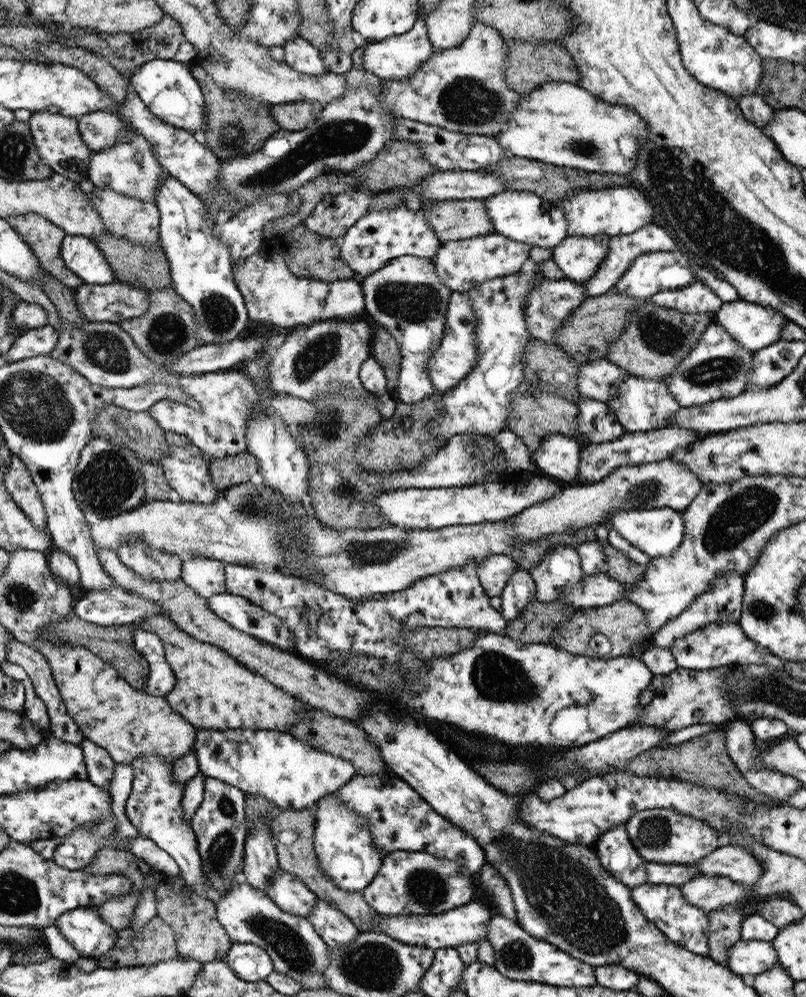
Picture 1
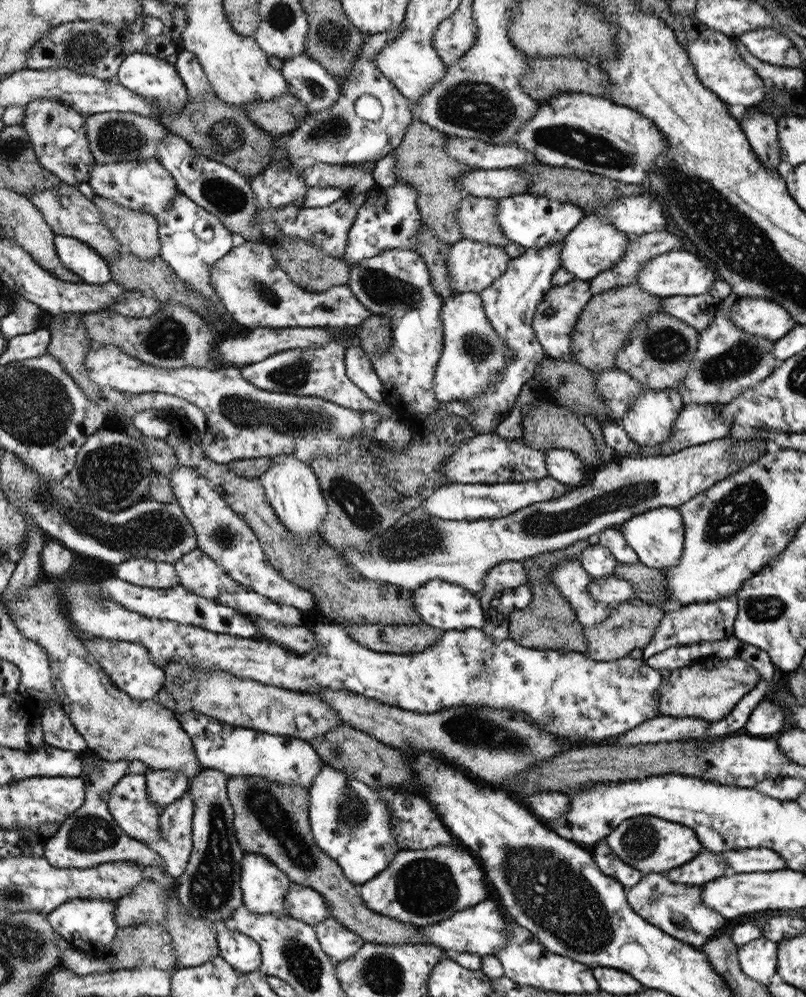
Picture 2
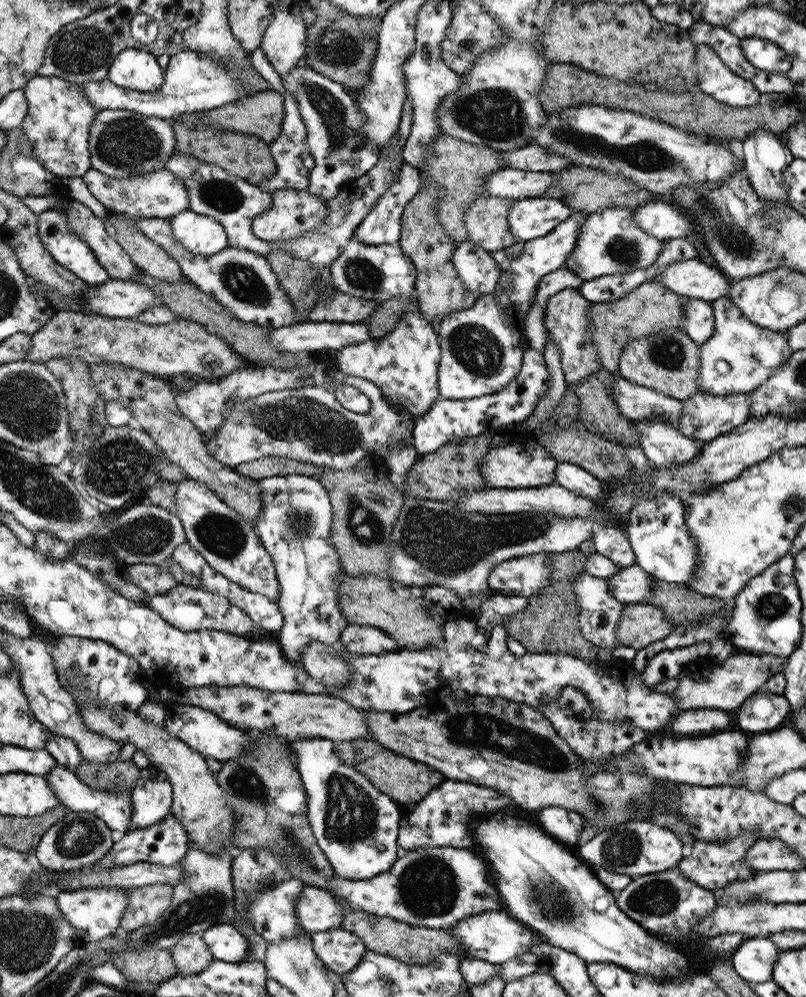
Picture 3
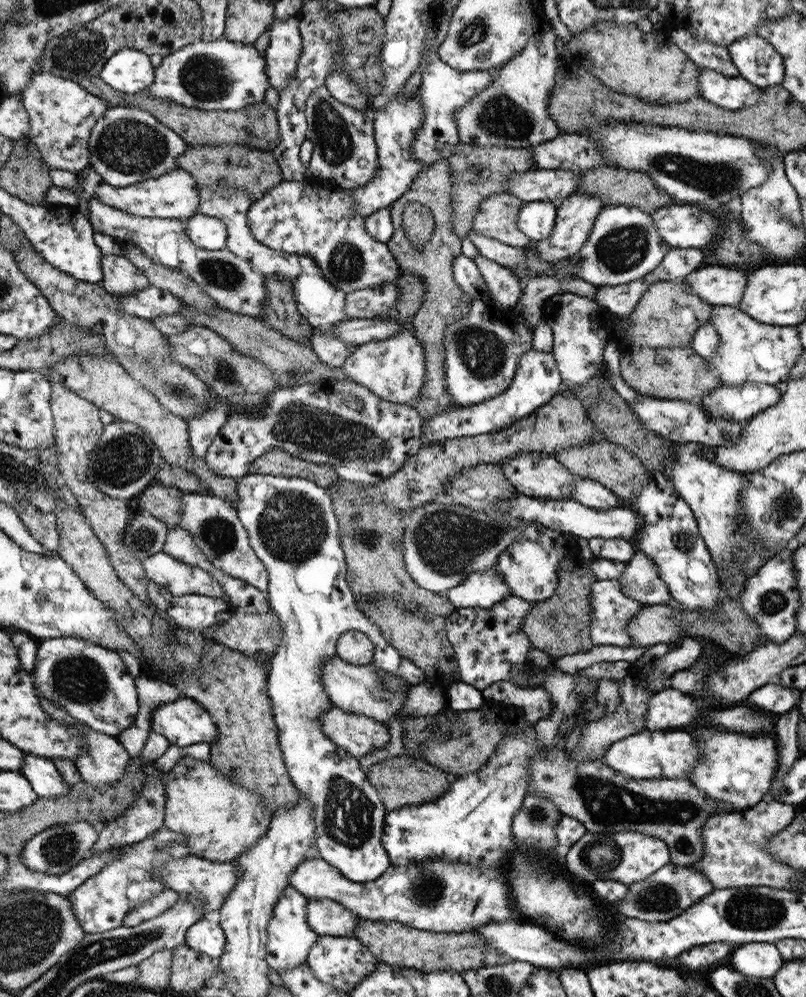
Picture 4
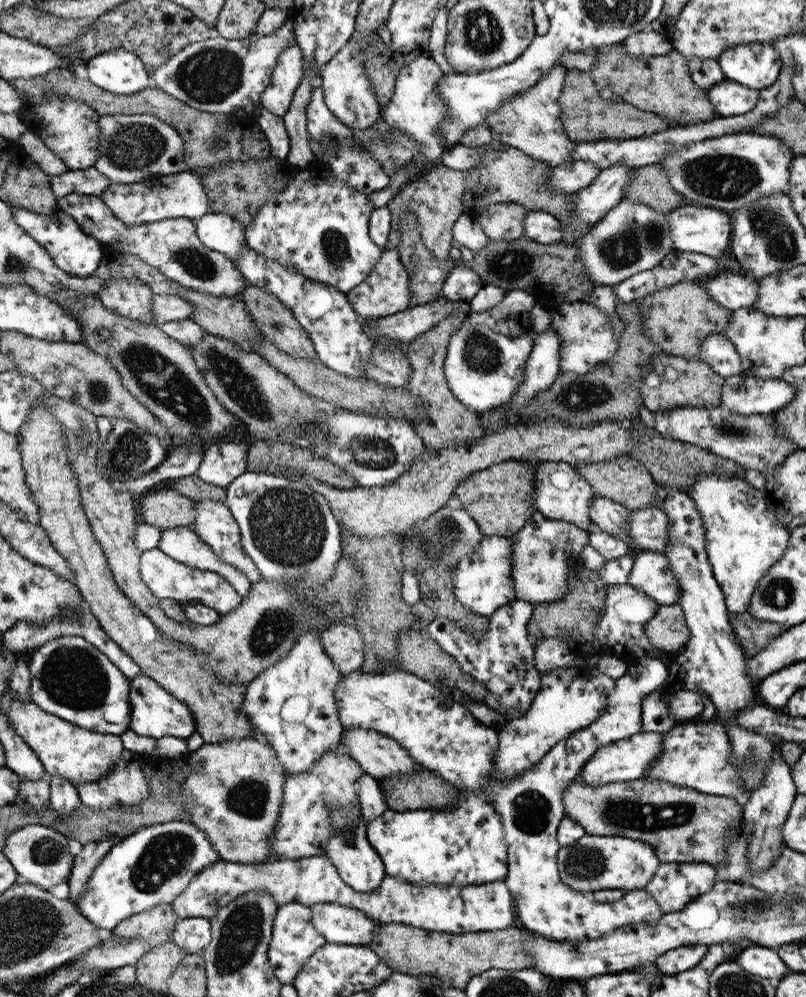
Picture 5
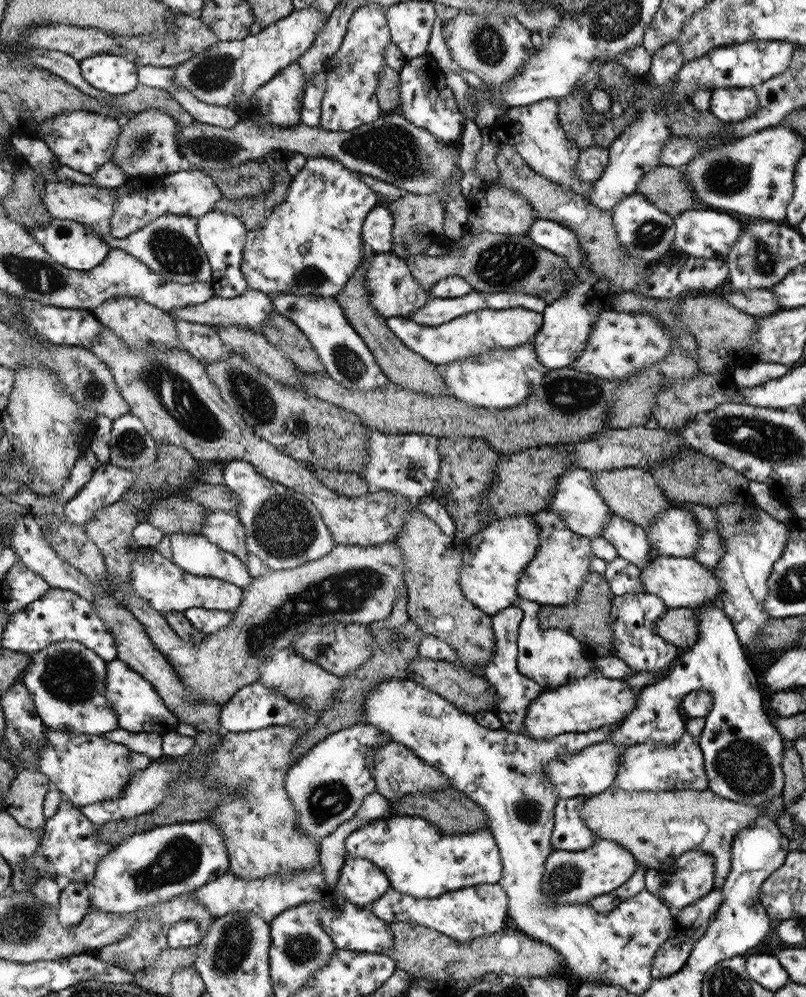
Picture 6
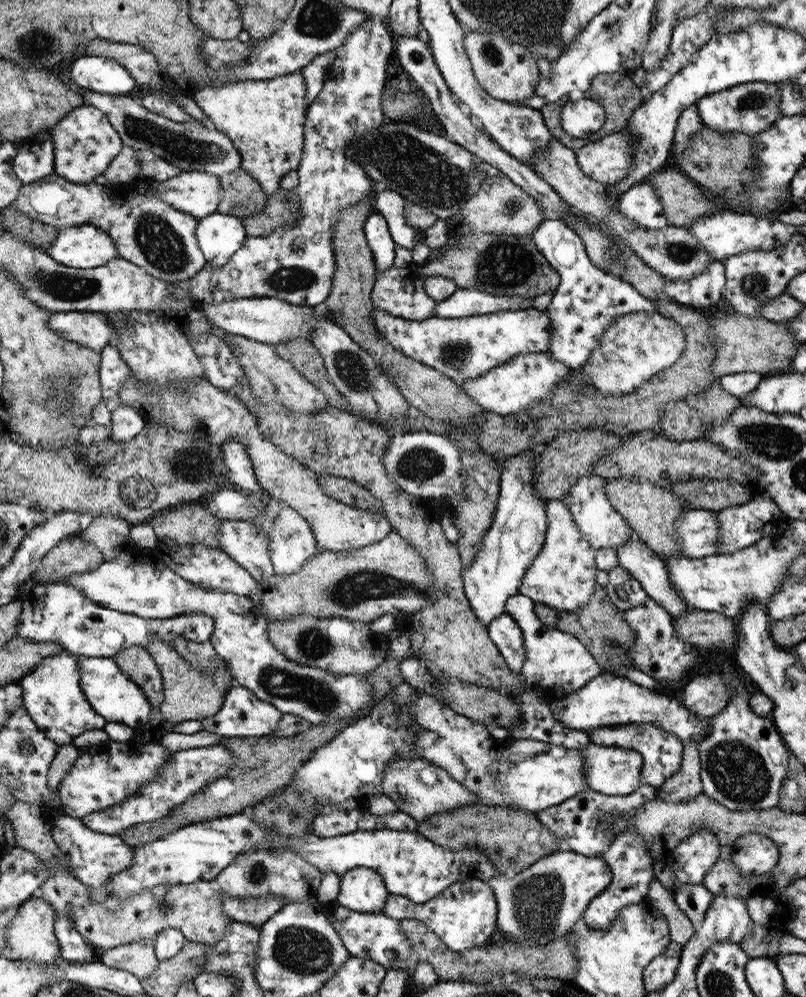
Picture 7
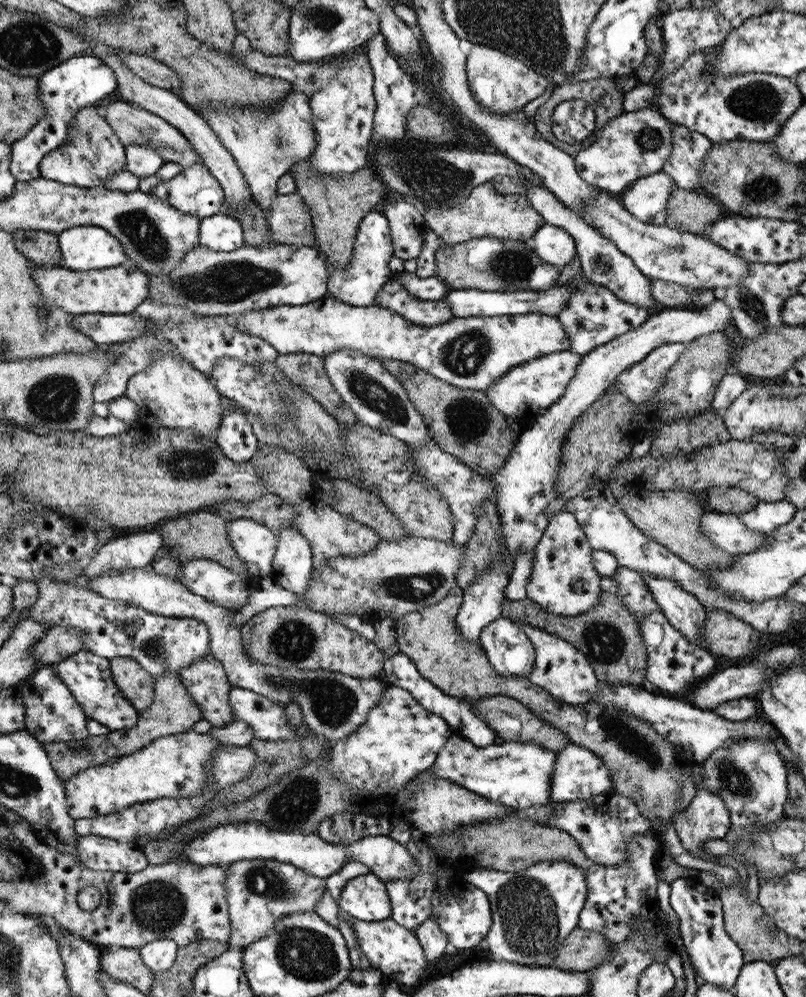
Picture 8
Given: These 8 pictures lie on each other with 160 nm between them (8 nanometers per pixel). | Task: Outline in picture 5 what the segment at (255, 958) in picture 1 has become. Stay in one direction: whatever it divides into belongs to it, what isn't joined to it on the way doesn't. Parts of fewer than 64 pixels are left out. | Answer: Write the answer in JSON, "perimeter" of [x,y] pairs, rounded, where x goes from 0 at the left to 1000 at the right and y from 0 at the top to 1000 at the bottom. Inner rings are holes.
{"perimeter":[[[251,920],[221,922],[211,938],[212,944],[232,957],[249,957],[263,943],[262,927],[259,922]]]}

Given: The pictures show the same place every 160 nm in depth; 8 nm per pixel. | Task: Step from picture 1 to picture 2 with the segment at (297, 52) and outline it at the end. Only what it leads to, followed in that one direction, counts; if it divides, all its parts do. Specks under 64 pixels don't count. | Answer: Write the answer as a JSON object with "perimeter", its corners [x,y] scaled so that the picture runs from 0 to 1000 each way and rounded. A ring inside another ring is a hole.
{"perimeter":[[[380,52],[362,59],[351,60],[350,74],[360,85],[360,95],[378,105],[382,115],[407,110],[422,99],[421,79],[402,69]]]}

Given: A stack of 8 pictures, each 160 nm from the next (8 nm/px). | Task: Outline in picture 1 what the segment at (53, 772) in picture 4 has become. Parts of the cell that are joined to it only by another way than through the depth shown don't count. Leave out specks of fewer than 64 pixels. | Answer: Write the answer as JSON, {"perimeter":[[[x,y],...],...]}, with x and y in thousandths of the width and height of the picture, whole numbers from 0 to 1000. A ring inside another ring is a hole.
{"perimeter":[[[186,757],[170,760],[161,767],[165,768],[166,776],[164,794],[156,801],[156,818],[172,832],[175,839],[185,841],[221,866],[221,878],[231,883],[243,897],[256,895],[259,892],[259,885],[252,878],[254,874],[244,852],[244,841],[237,829],[237,823],[227,819],[225,809],[230,788],[215,782],[215,764],[200,758]]]}

